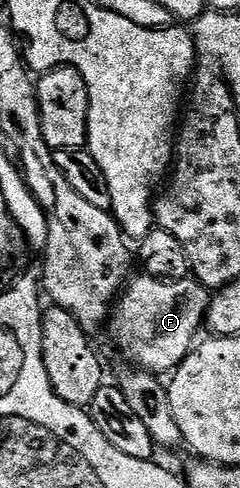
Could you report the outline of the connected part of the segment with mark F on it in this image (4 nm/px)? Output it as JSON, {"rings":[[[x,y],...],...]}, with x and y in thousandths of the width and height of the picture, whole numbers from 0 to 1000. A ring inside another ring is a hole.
{"rings":[[[588,557],[533,572],[479,625],[463,635],[463,650],[446,660],[446,678],[471,691],[479,707],[504,715],[504,725],[538,742],[558,742],[567,756],[617,762],[642,770],[700,768],[738,756],[738,748],[788,727],[825,699],[821,674],[842,674],[854,643],[871,637],[875,596],[800,568],[754,570],[738,578],[696,578],[679,570],[638,570]]]}

